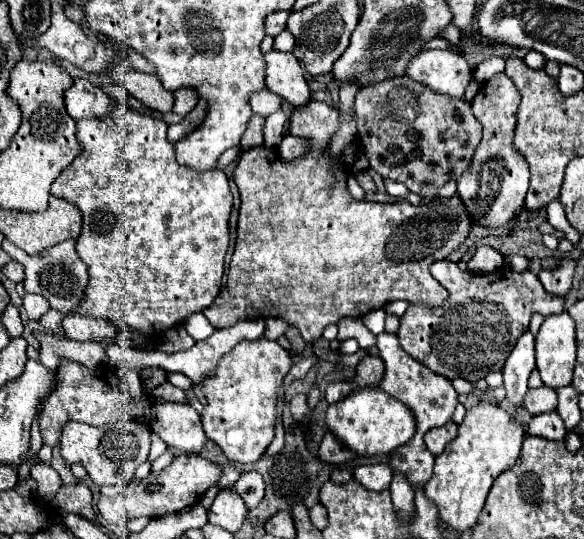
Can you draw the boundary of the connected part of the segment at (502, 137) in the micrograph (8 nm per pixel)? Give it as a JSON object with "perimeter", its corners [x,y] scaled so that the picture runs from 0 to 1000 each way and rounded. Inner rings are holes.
{"perimeter":[[[849,137],[829,152],[808,186],[812,215],[829,234],[825,263],[818,267],[805,308],[784,330],[784,364],[795,371],[808,404],[836,423],[856,423],[873,412],[897,382],[908,345],[908,315],[901,293],[877,271],[890,171],[866,137]]]}

